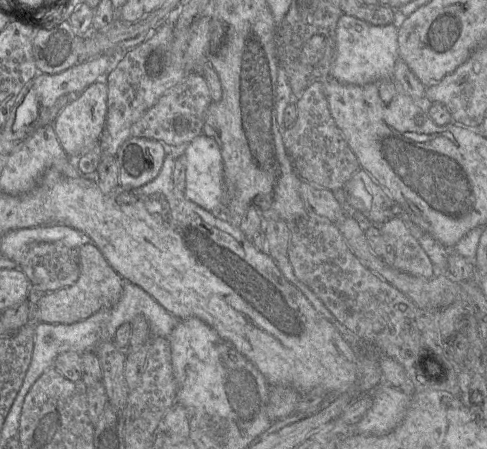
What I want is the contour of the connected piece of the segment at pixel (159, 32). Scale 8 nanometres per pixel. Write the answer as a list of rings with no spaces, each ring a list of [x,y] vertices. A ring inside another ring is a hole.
[[[199,16],[187,29],[187,41],[176,39],[173,34],[173,18],[154,31],[143,43],[122,55],[104,76],[108,87],[107,115],[99,145],[103,157],[115,157],[121,145],[131,137],[131,128],[166,92],[170,91],[191,74],[201,74],[209,64],[210,17]]]

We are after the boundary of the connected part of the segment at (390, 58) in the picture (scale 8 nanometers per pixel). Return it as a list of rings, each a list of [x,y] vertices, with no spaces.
[[[342,14],[336,27],[336,57],[331,77],[343,84],[366,85],[393,78],[398,54],[398,28],[394,24],[372,25],[359,18]]]

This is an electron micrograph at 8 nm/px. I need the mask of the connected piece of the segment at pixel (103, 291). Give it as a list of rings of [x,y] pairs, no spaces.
[[[94,243],[78,249],[80,275],[69,287],[44,293],[37,305],[39,322],[73,324],[82,321],[102,309],[114,307],[121,298],[125,280],[109,265]]]

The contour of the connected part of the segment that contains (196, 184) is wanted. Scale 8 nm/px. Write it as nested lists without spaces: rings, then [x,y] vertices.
[[[201,134],[185,152],[186,198],[211,213],[219,213],[223,196],[223,161],[217,142]]]

